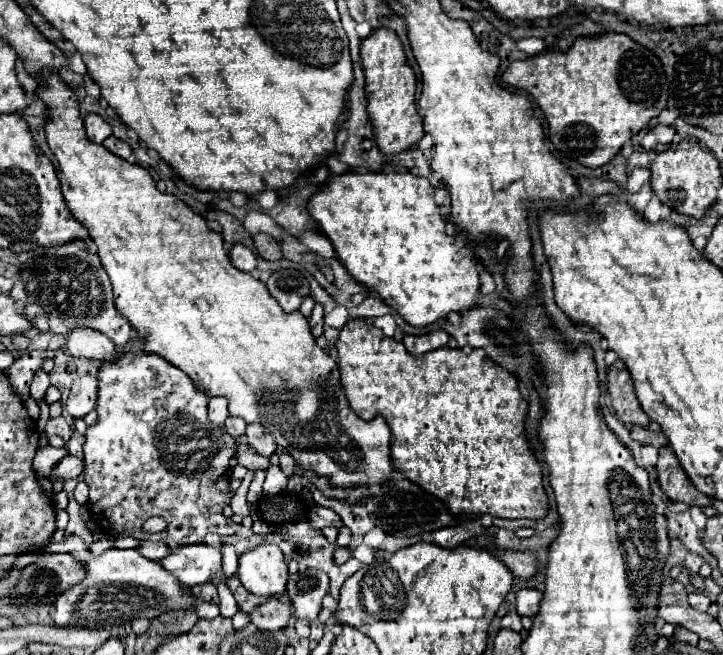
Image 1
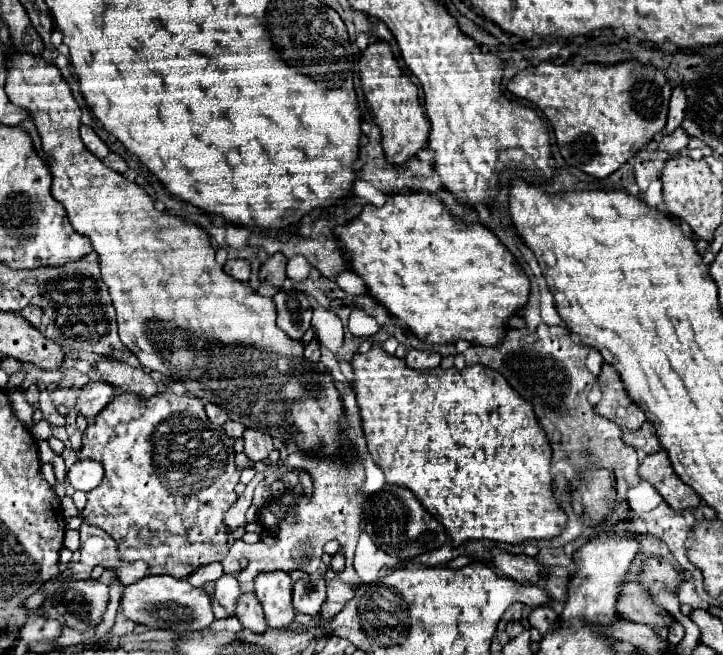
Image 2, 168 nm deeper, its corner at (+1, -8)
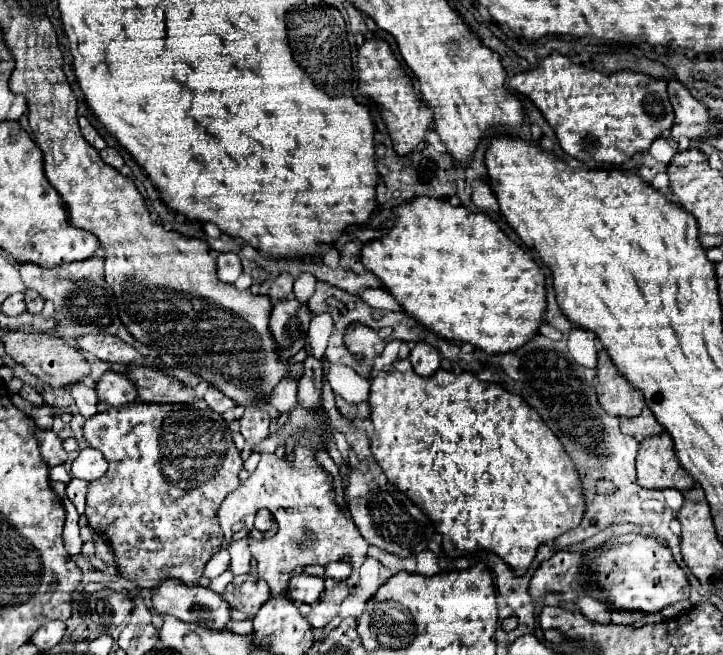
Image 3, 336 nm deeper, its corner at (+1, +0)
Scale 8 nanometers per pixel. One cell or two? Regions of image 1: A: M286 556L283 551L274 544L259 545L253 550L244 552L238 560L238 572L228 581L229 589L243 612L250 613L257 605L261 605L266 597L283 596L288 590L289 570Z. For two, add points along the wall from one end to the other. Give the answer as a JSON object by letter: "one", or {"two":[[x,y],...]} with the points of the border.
{"A":{"two":[[236,574],[240,583],[246,589],[256,595],[265,597]]}}

